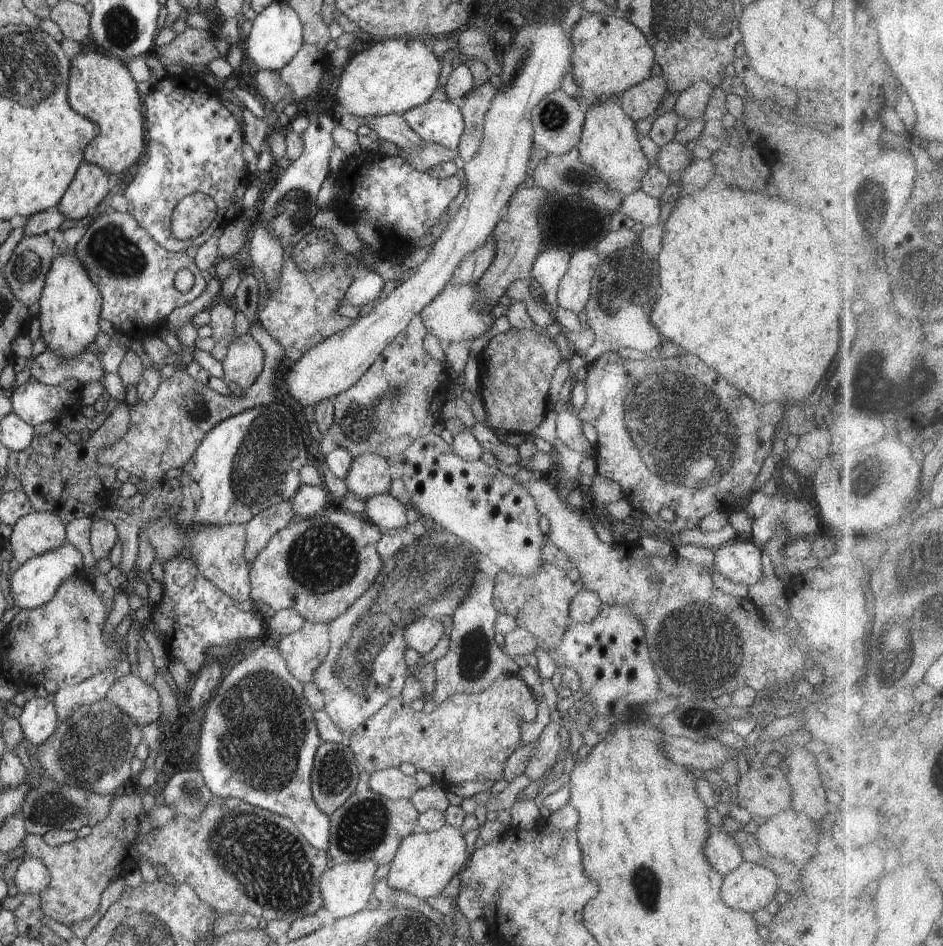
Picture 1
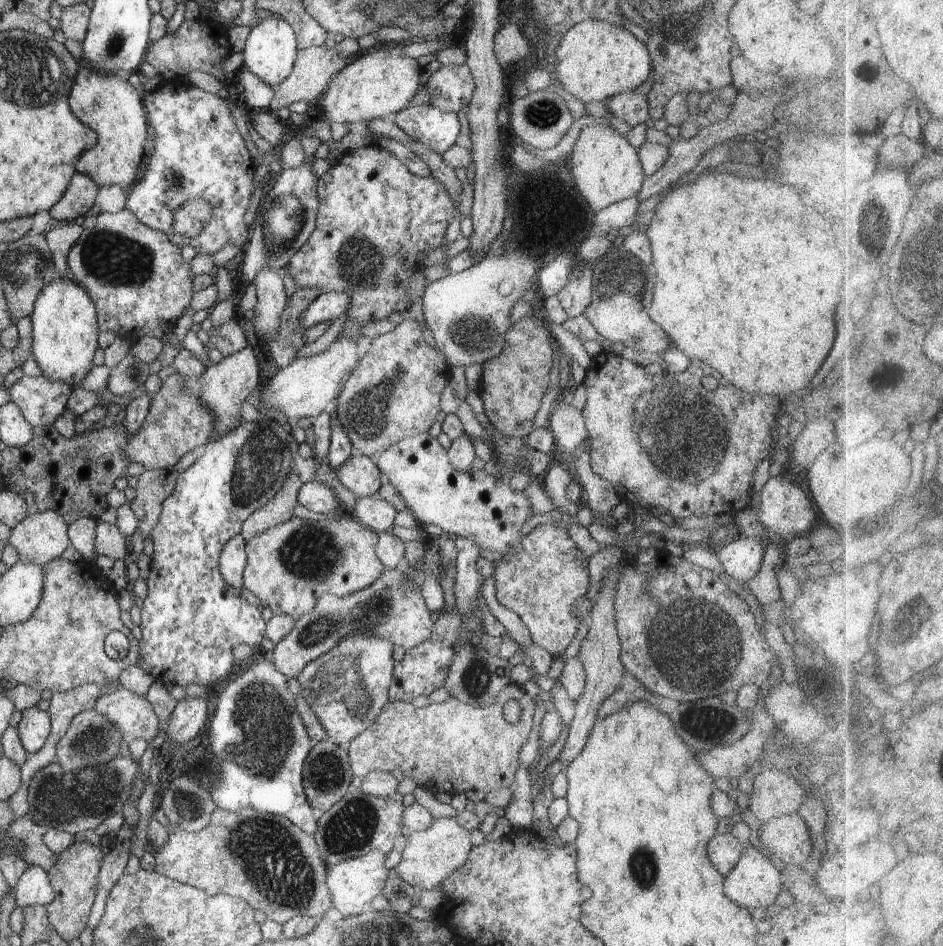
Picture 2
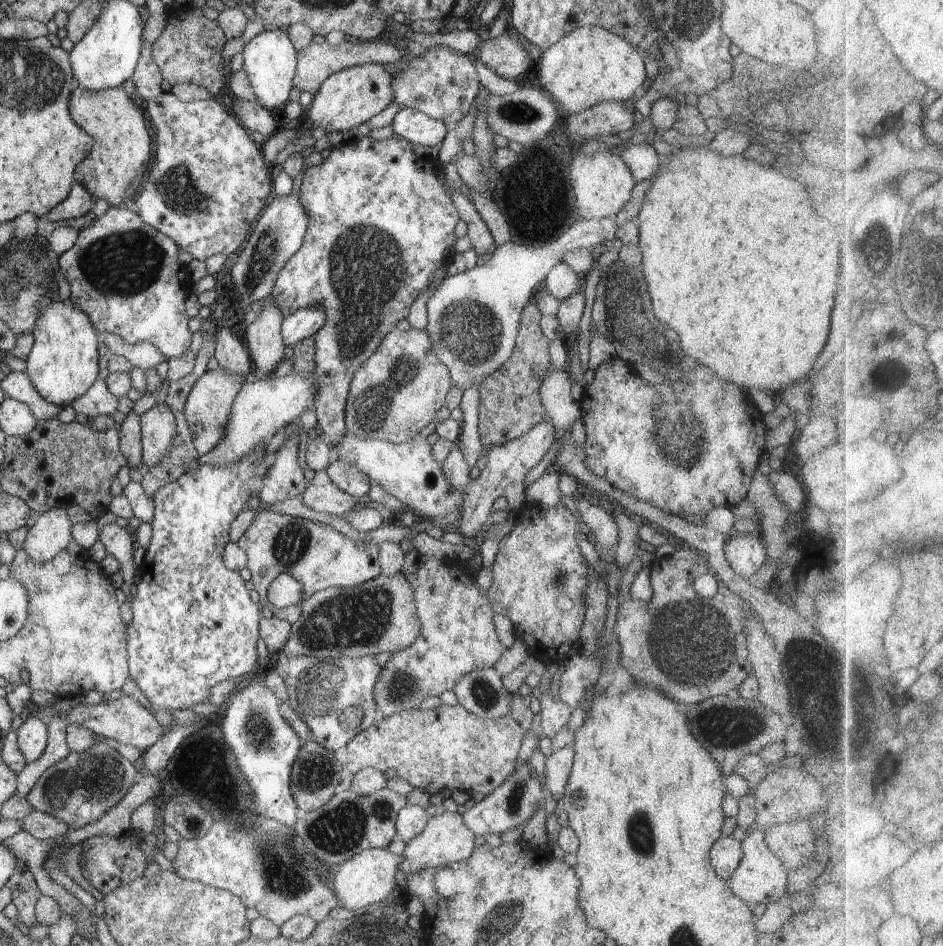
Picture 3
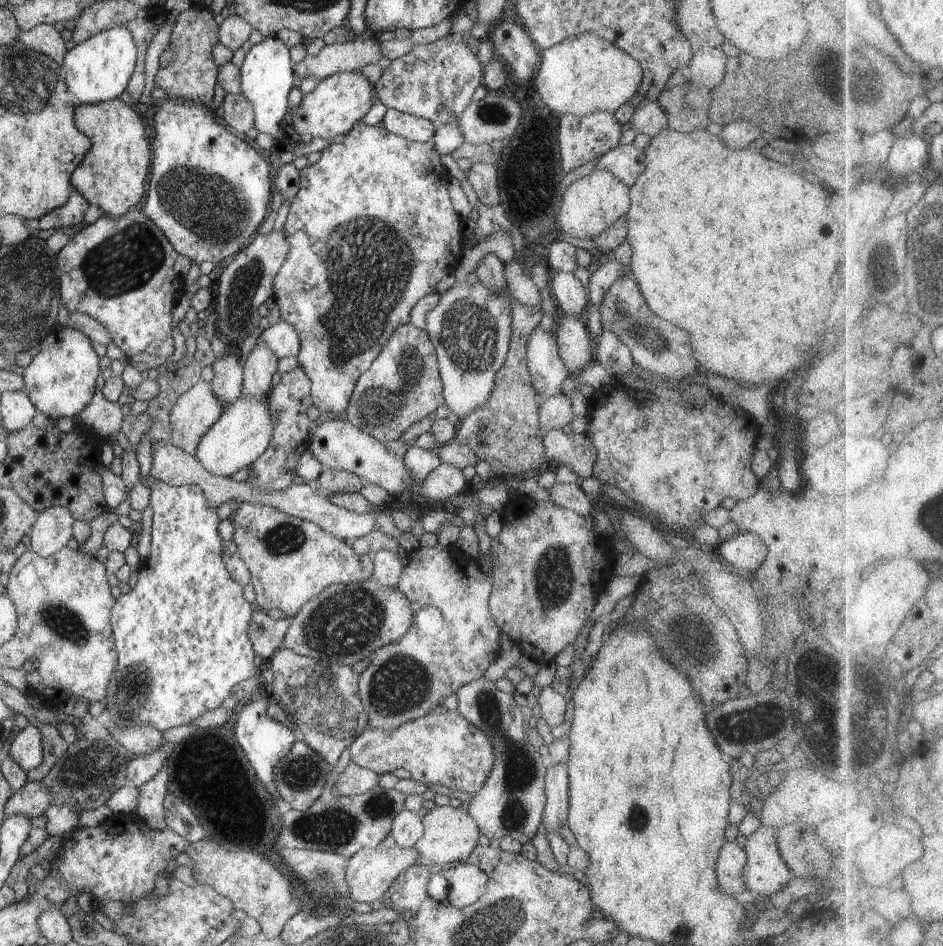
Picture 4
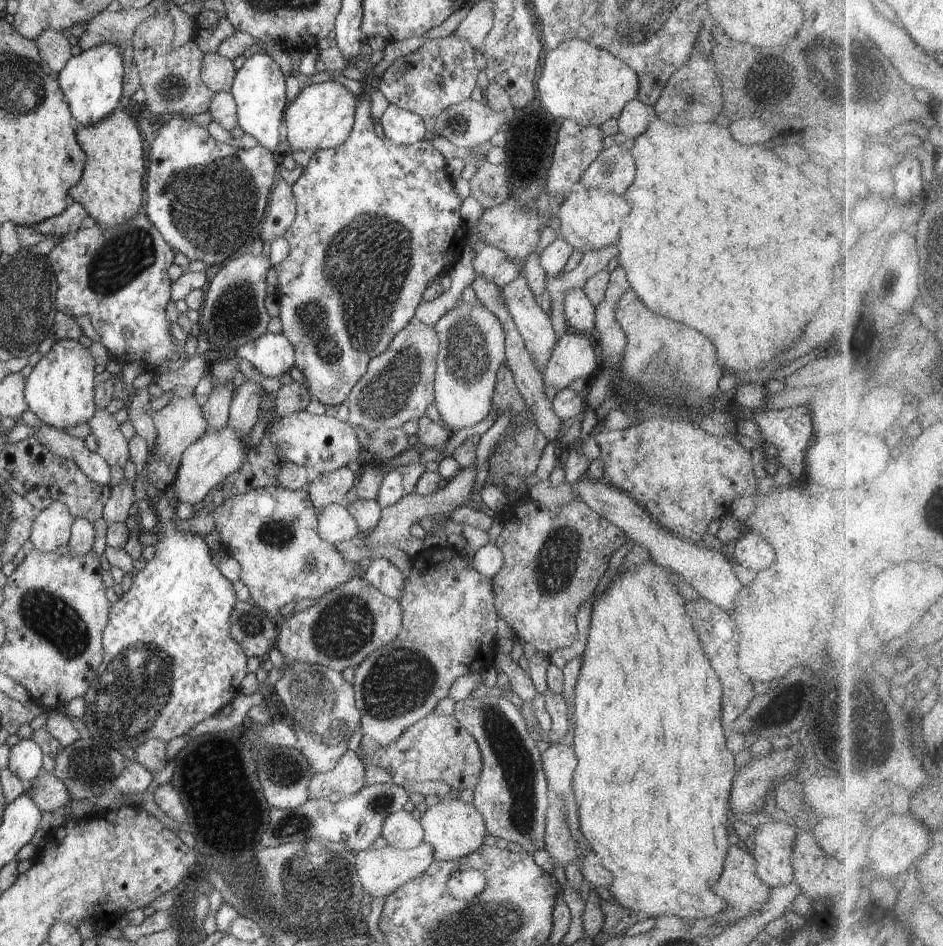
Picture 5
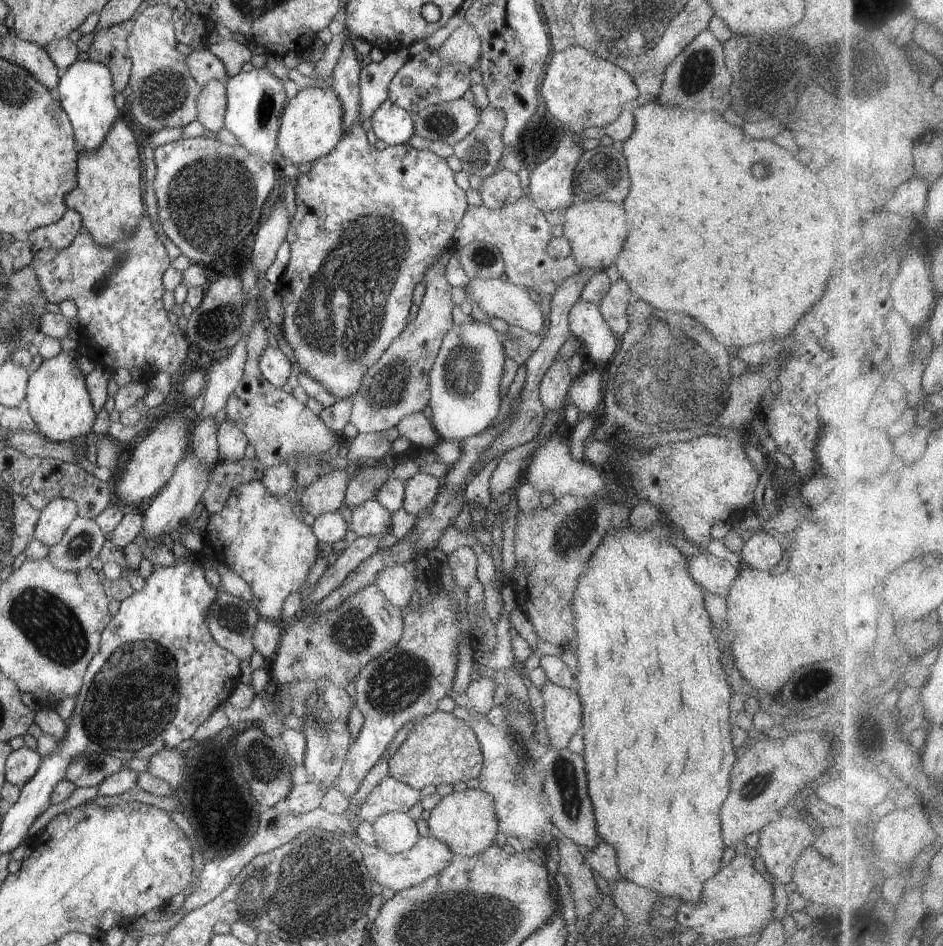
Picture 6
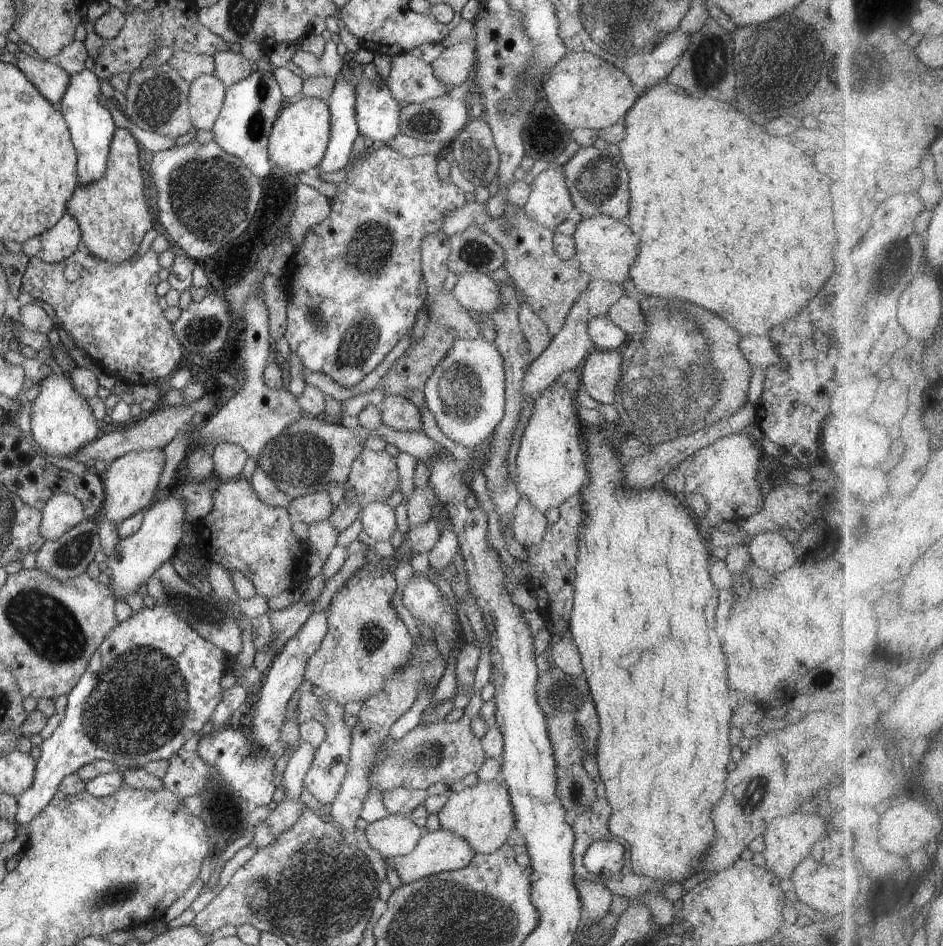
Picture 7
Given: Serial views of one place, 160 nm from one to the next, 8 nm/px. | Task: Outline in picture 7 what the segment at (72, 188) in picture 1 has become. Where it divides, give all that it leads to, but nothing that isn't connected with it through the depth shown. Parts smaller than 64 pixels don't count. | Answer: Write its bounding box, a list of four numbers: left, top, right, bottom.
[23,212,81,264]

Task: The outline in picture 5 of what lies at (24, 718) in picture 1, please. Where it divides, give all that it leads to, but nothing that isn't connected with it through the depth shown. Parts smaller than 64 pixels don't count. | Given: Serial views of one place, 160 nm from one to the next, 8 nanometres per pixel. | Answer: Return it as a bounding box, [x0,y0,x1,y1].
[8,739,43,782]

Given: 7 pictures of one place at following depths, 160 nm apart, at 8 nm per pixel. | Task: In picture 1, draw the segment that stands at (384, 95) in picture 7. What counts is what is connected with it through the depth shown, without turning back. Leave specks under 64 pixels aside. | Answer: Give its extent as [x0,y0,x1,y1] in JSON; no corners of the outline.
[403,100,465,149]

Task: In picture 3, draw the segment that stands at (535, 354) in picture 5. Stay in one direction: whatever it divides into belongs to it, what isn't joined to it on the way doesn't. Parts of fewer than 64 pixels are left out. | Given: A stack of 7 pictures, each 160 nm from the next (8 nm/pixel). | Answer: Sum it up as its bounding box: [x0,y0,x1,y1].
[539,366,581,430]

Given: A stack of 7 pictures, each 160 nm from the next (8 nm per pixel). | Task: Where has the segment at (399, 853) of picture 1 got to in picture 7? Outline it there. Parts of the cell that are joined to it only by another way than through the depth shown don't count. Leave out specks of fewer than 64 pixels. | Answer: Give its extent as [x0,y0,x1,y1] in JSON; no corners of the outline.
[439,778,515,854]

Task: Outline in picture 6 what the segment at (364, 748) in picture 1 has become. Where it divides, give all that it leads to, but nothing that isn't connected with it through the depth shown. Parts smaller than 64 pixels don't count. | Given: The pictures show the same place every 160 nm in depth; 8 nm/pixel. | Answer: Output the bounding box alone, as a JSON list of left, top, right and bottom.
[388,710,483,790]

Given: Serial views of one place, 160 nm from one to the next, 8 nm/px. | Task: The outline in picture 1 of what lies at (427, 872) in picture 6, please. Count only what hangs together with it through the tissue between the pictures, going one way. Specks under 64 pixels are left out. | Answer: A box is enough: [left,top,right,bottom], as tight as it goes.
[319,859,378,919]

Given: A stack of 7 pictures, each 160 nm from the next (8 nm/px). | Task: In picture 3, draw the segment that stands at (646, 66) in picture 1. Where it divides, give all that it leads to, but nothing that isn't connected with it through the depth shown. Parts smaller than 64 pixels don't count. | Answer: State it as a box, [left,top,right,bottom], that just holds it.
[532,26,646,115]

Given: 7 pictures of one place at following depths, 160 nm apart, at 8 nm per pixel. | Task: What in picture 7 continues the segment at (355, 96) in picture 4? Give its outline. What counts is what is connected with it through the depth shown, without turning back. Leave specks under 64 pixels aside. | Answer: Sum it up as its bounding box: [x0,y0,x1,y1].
[267,97,331,173]

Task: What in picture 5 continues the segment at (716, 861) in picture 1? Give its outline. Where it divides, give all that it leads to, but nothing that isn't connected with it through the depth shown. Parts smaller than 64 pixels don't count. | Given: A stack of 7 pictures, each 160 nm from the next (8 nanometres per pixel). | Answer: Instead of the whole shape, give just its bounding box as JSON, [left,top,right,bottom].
[713,846,771,928]

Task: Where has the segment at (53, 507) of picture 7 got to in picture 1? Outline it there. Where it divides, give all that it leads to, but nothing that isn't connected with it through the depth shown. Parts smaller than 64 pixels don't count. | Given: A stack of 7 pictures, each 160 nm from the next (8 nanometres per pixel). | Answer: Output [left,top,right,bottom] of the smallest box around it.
[7,510,66,565]

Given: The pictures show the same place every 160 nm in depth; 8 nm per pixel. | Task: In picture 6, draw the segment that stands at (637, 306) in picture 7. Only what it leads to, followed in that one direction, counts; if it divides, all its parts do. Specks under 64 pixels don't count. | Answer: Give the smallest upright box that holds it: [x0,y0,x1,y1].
[598,277,633,340]

